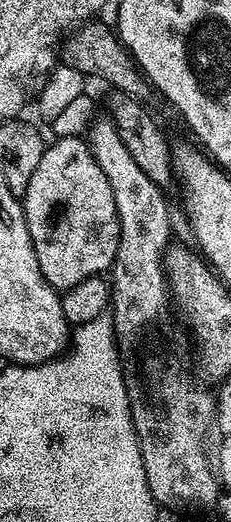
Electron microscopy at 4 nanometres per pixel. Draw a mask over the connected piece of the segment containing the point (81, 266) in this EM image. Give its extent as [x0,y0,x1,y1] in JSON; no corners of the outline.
[24,137,120,289]

